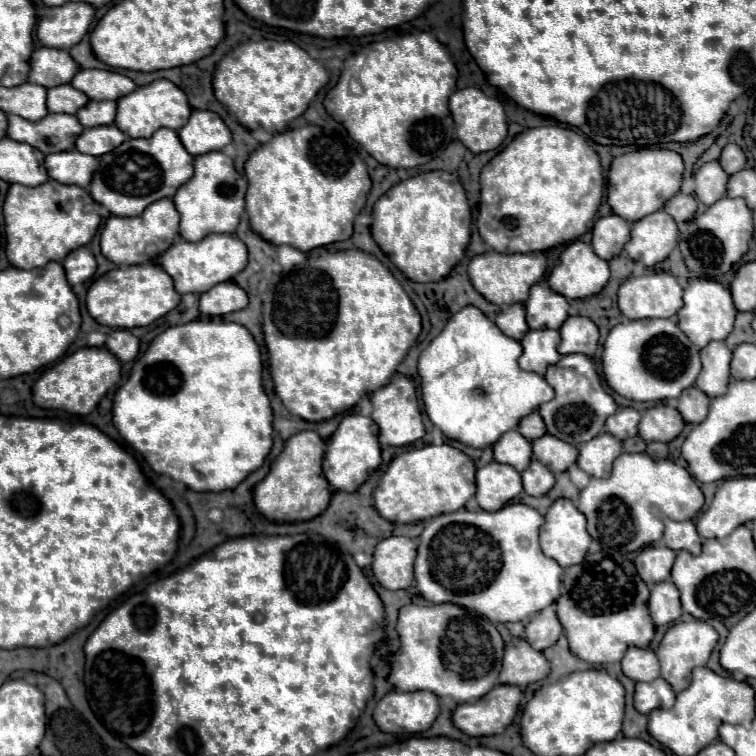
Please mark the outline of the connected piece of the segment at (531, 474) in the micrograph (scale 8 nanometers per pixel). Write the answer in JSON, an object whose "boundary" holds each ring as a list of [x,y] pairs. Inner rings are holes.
{"boundary":[[[536,458],[530,462],[530,466],[522,472],[522,484],[524,492],[530,496],[544,496],[554,486],[554,474],[544,468]]]}

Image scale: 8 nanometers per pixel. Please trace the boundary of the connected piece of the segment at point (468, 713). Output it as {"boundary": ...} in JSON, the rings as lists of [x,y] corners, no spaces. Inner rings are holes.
{"boundary":[[[498,684],[480,700],[460,704],[452,712],[452,722],[468,736],[502,734],[512,724],[520,700],[522,692],[518,686]]]}

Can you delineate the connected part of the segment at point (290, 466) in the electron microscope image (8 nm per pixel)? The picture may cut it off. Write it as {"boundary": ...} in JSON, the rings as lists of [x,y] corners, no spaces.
{"boundary":[[[304,430],[288,438],[282,454],[276,458],[266,478],[260,480],[254,488],[256,510],[272,522],[312,520],[320,512],[324,512],[332,498],[330,484],[322,474],[324,450],[326,450],[324,440],[312,430]]]}

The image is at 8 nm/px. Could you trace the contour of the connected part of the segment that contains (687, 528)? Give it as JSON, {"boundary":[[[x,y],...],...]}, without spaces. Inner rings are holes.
{"boundary":[[[666,520],[662,544],[666,544],[672,550],[688,550],[692,556],[700,554],[702,548],[702,538],[696,532],[696,526],[692,520],[676,522],[676,520]]]}

